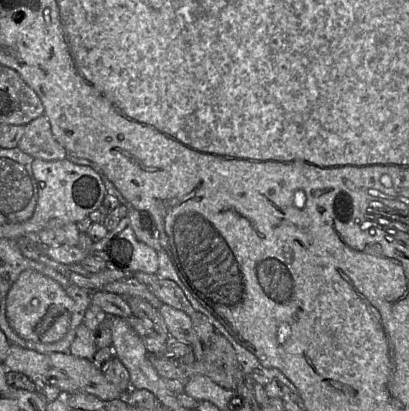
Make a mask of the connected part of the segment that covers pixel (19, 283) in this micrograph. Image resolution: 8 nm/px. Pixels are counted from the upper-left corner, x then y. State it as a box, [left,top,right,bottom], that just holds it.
[6,270,74,343]

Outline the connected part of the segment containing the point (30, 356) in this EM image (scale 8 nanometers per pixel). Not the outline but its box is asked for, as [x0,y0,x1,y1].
[3,344,52,382]

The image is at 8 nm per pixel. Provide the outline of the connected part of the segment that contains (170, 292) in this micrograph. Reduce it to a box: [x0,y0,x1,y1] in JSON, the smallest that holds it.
[133,272,196,316]

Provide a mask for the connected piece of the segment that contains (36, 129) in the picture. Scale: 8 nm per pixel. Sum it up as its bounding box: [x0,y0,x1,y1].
[17,115,67,161]

